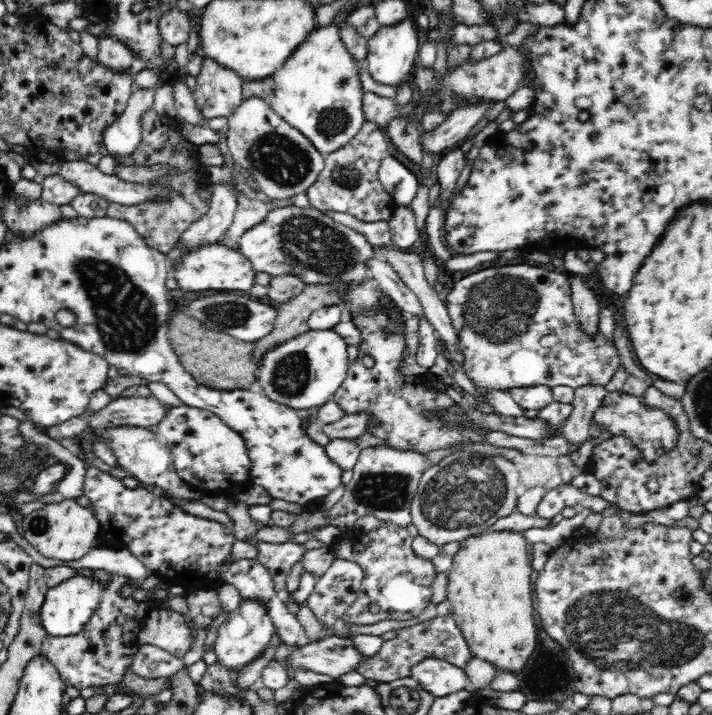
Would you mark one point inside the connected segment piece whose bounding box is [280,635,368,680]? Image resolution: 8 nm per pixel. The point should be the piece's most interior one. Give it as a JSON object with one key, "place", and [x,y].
{"place":[333,656]}

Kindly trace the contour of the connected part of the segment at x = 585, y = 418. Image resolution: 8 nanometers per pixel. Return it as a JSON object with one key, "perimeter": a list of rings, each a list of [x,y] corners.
{"perimeter":[[[587,384],[574,389],[572,412],[565,420],[560,434],[570,443],[571,452],[576,452],[580,445],[591,438],[589,426],[594,411],[606,393],[604,385]]]}

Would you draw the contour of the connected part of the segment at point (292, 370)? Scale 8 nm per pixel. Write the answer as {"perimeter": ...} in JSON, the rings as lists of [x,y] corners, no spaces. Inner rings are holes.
{"perimeter":[[[329,329],[309,330],[272,347],[264,354],[258,374],[266,396],[300,413],[332,401],[350,370],[347,345],[335,329]]]}

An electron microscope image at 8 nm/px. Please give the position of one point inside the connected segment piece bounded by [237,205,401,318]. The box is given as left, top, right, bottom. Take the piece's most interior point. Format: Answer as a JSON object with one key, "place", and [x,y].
{"place":[301,241]}

